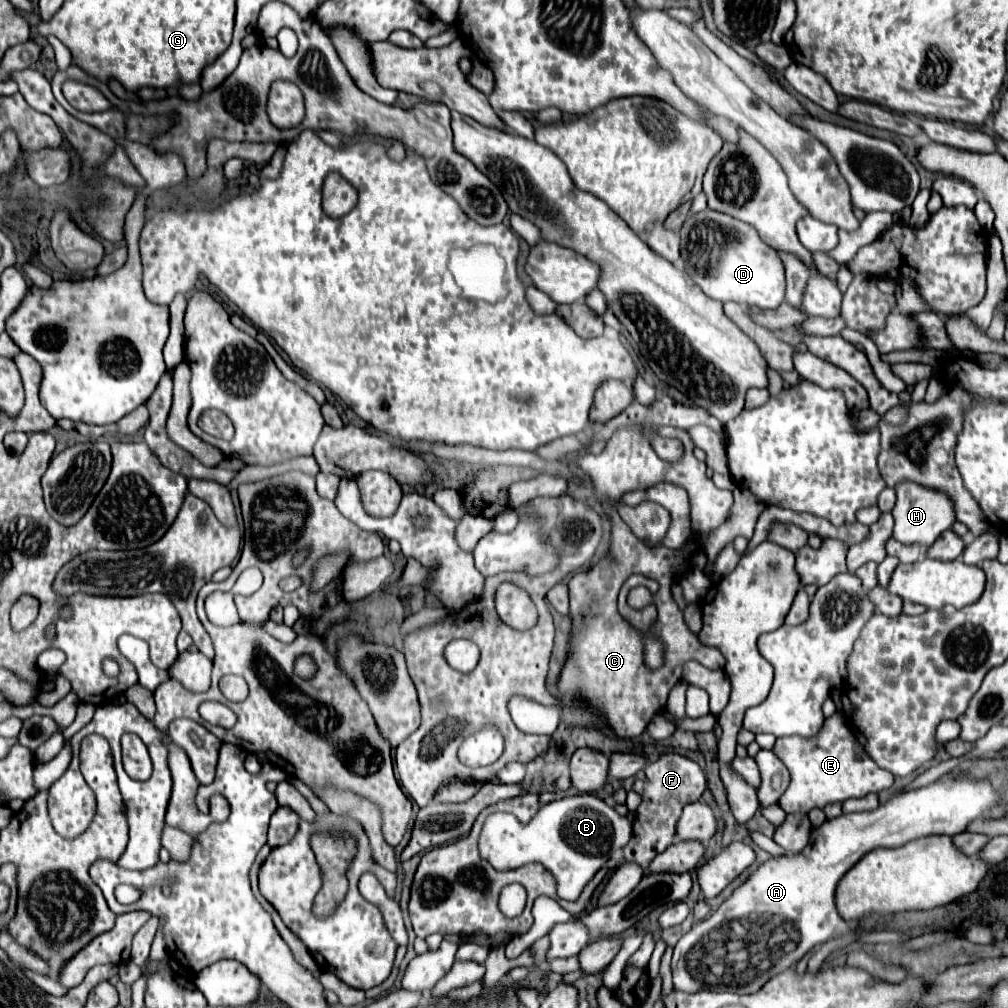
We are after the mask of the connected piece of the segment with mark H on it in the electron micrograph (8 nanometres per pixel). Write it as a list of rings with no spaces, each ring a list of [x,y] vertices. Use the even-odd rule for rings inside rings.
[[[911,482],[897,484],[895,492],[897,492],[897,504],[893,508],[893,518],[895,518],[893,538],[897,542],[901,542],[905,546],[919,544],[923,550],[927,550],[955,522],[953,504],[941,492],[933,492],[933,490],[927,490],[923,486],[911,484]]]

